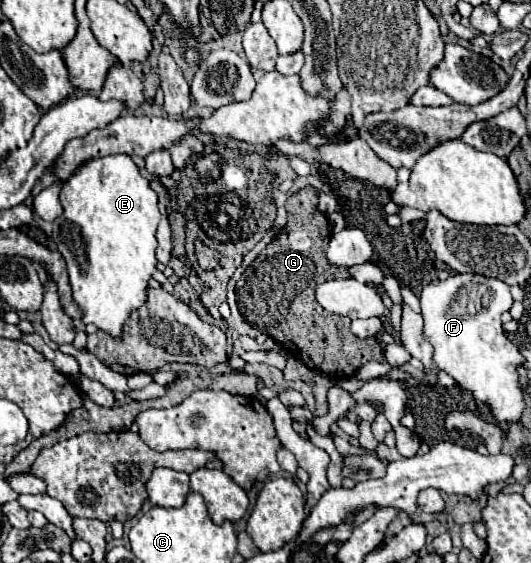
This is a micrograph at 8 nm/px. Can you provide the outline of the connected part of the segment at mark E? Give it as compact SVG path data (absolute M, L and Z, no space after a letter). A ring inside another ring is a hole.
M110 155L86 161L80 171L62 187L60 203L64 213L54 219L52 239L68 263L72 295L84 311L82 321L94 323L98 329L118 339L128 313L144 305L144 291L152 273L156 271L156 229L160 223L158 195L130 155Z

